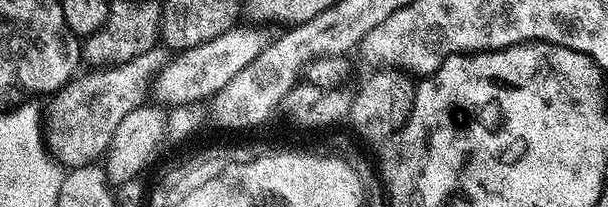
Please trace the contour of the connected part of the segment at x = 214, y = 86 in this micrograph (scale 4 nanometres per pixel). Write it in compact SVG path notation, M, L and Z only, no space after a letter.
M238 24L233 29L223 32L223 36L215 36L215 40L207 40L207 44L187 48L170 57L152 79L152 97L154 94L158 98L154 99L165 108L198 104L197 102L201 101L204 103L212 99L214 94L221 91L223 84L227 84L227 80L231 80L251 60L255 60L259 52L263 52L263 48L267 45L267 37L265 38L261 30L264 29L254 28L249 24Z

